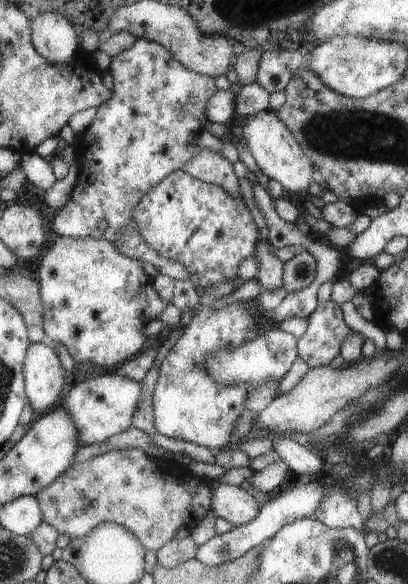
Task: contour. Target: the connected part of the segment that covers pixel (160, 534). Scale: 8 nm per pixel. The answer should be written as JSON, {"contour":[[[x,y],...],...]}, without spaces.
{"contour":[[[131,448],[106,451],[81,463],[74,463],[58,479],[43,488],[35,497],[42,509],[43,522],[56,527],[59,534],[70,538],[86,536],[100,523],[112,521],[131,530],[144,545],[146,551],[158,551],[175,538],[175,530],[181,526],[192,528],[211,510],[213,492],[219,484],[239,486],[253,477],[250,467],[231,468],[224,475],[213,479],[190,477],[186,468],[172,464],[172,460],[158,460],[148,456],[142,449]]]}

